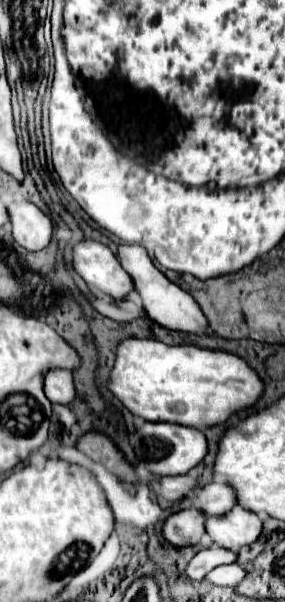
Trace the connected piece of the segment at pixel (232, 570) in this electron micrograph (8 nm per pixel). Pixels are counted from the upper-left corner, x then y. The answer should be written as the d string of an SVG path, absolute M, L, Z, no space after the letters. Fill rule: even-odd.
M225 564L225 566L217 566L213 568L205 580L215 584L215 586L237 586L245 576L245 568L241 564Z

